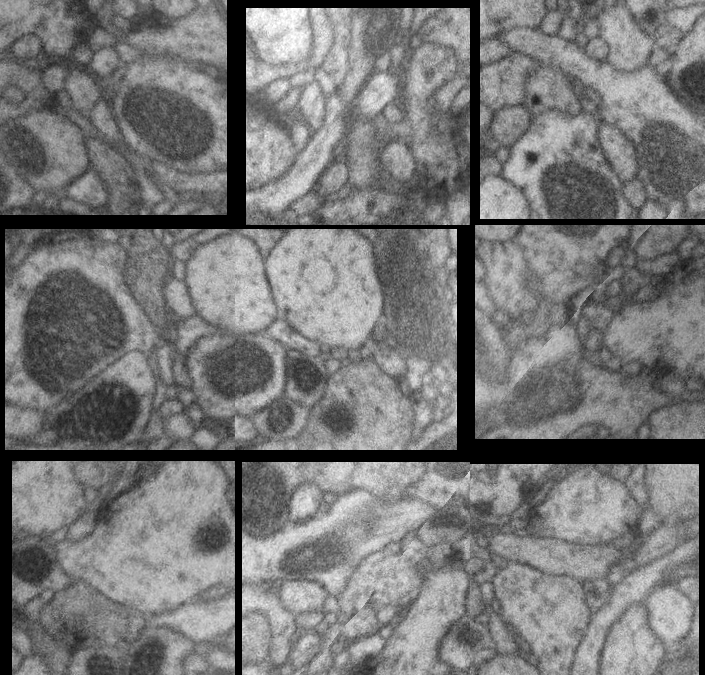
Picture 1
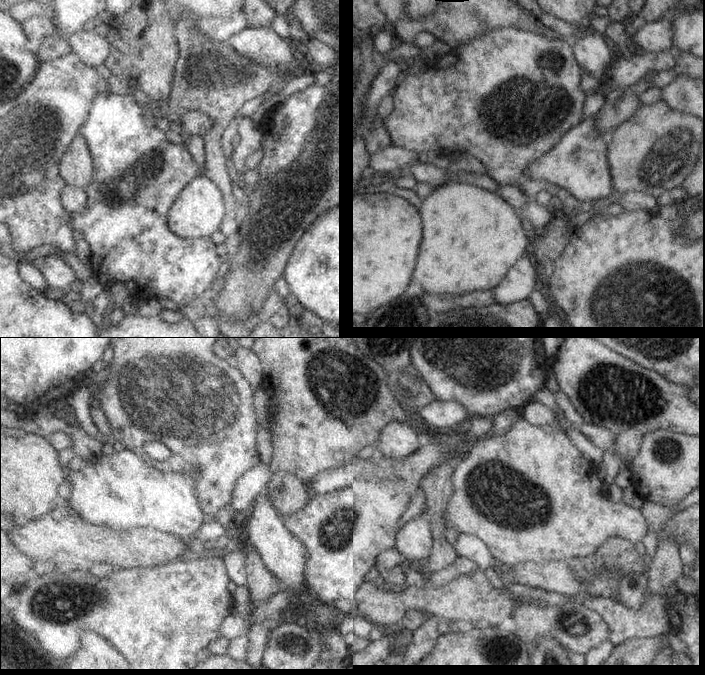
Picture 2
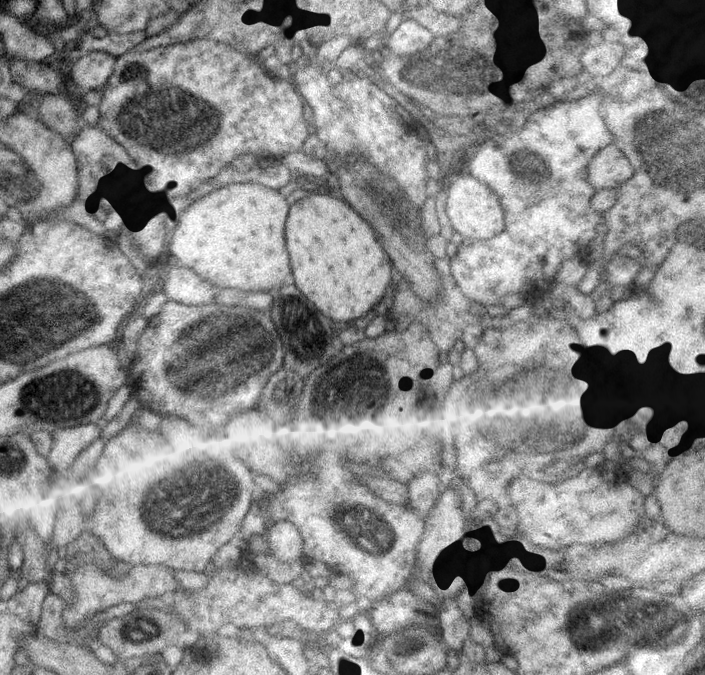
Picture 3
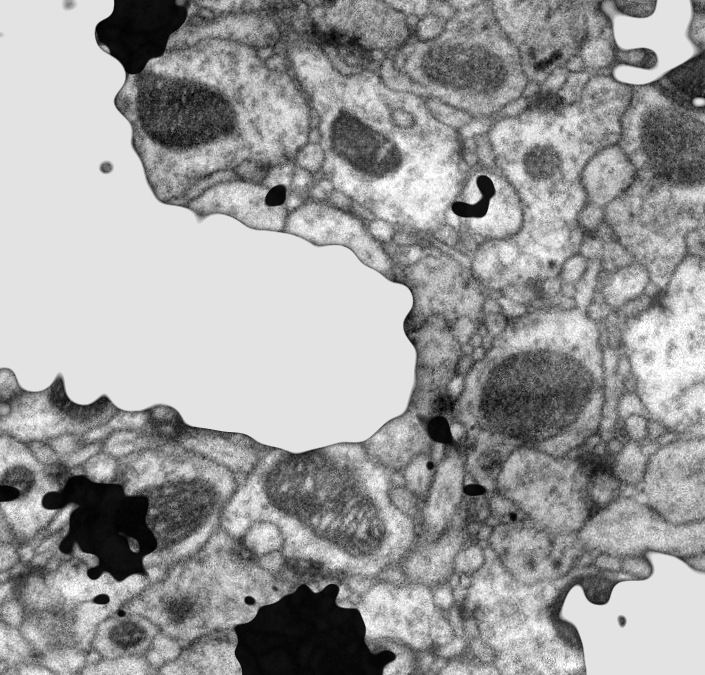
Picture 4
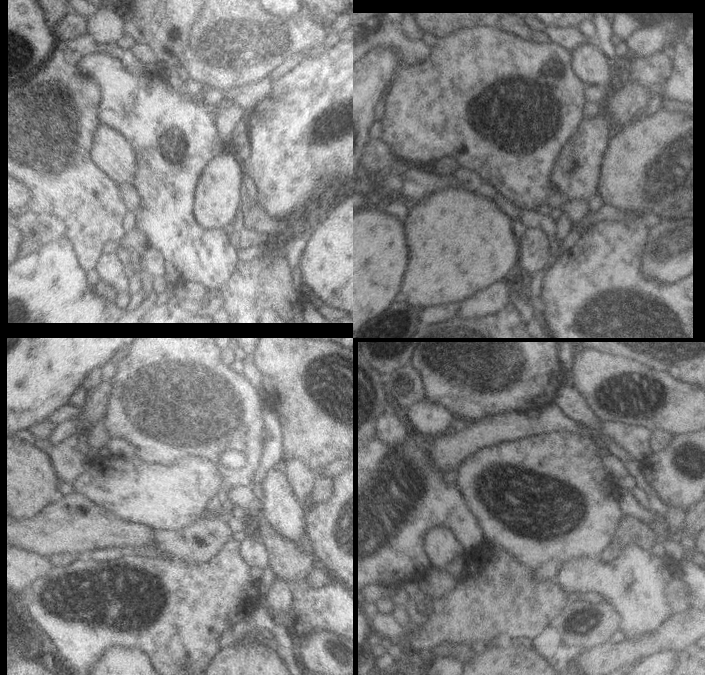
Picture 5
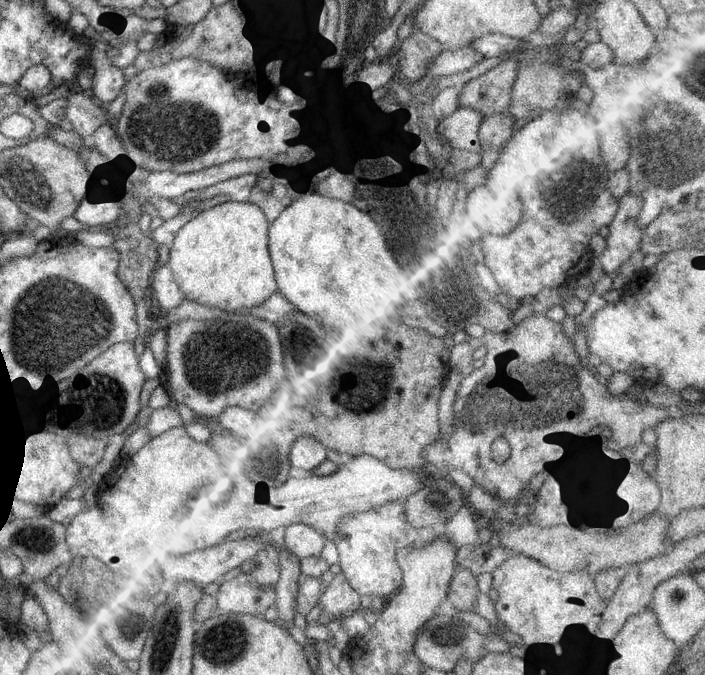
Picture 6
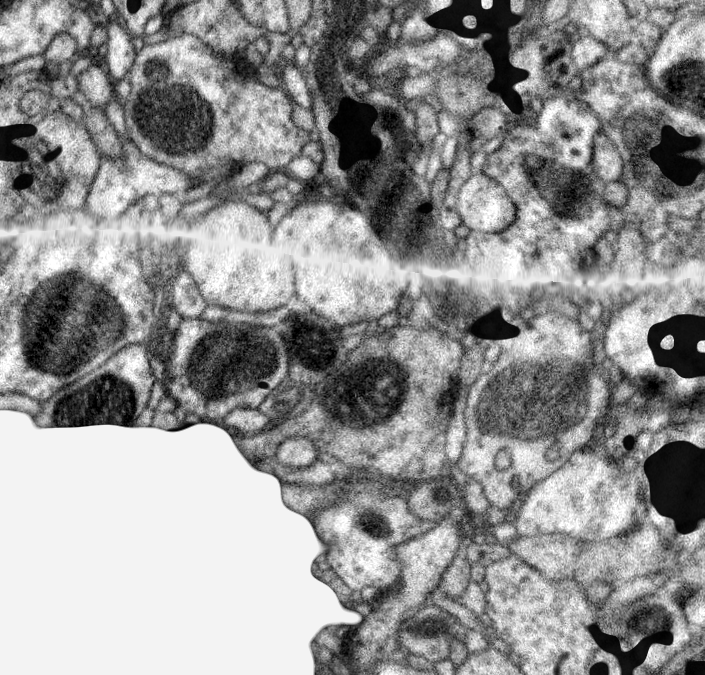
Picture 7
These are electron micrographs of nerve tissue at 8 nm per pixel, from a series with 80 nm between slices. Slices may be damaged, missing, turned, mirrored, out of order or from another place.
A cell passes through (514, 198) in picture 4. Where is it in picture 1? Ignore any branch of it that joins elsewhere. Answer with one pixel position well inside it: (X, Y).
(500, 213)

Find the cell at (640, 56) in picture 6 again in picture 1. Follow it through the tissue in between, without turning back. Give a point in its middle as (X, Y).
(630, 47)

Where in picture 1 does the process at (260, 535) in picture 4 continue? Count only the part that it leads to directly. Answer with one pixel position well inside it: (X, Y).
(301, 597)

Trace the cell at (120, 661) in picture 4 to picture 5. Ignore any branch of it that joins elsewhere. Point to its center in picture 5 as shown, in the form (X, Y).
(677, 631)

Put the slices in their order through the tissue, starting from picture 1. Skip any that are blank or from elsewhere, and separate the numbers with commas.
1, 6, 7, 2, 3, 5, 4

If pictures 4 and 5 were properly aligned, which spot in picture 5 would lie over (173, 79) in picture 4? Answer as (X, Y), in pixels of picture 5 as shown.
(526, 73)

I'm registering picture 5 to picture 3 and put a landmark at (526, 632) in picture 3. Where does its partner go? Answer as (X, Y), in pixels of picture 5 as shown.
(205, 609)

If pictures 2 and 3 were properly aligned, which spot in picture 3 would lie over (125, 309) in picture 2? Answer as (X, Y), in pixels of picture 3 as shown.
(552, 311)

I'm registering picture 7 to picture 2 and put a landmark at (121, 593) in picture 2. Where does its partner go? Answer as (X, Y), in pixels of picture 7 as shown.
(583, 606)

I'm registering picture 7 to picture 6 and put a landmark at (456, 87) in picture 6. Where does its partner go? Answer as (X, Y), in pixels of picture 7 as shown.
(455, 82)

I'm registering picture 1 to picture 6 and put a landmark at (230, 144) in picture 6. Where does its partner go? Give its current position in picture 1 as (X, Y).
(222, 150)

